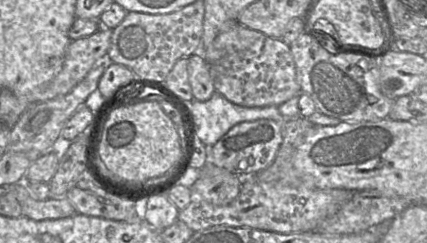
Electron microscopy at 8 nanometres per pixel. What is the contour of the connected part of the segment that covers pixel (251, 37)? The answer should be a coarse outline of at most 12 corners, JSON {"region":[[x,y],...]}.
{"region":[[238,21],[195,53],[245,107],[302,93],[290,45]]}

